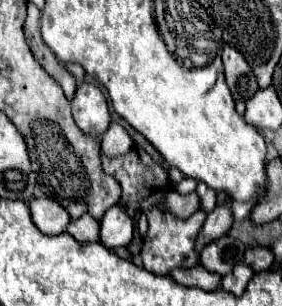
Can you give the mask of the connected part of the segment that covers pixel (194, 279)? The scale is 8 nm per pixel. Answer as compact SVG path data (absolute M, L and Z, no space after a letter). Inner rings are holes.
M203 266L175 268L175 270L169 272L169 276L183 286L195 286L195 288L201 288L201 290L215 290L221 284L221 276L209 274Z

